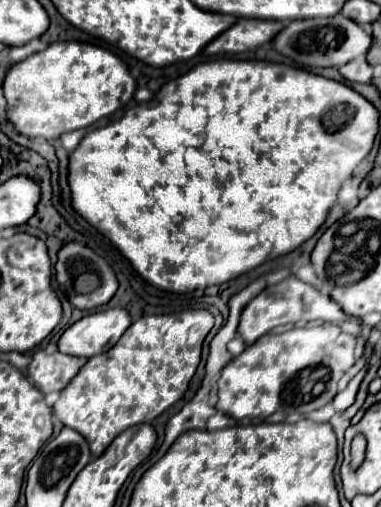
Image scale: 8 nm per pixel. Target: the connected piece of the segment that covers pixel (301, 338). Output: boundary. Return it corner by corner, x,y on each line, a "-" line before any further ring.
313,326
293,328
283,334
265,334
259,342
247,346
237,358
233,358
221,372
219,378
219,402
217,410
241,420
271,416
273,412
285,414
307,414
329,404
337,394
337,382
355,364
355,336
343,332
339,326

